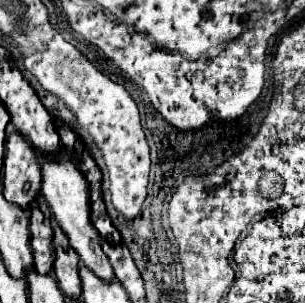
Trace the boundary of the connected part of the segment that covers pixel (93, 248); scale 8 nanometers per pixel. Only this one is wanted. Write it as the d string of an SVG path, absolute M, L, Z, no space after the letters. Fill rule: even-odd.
M60 154L60 160L42 160L42 194L64 234L70 240L70 246L78 252L82 264L92 270L104 282L114 280L114 270L102 252L102 240L96 228L92 228L90 212L88 212L88 184L84 184L84 174L76 168L76 164Z

